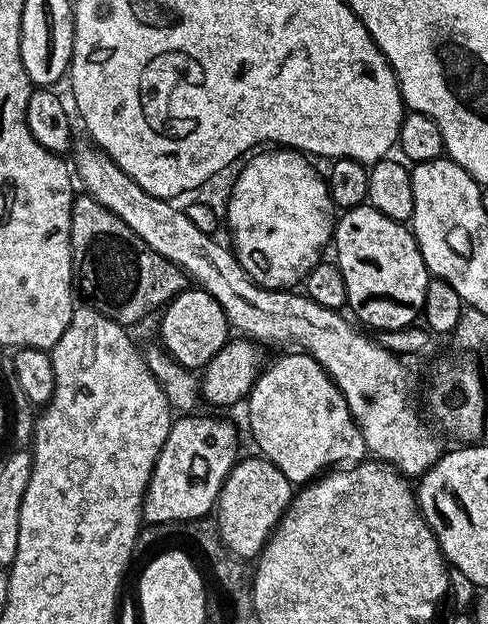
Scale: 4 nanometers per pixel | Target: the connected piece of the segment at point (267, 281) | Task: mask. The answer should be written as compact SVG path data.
M293 149L263 151L266 151L263 155L251 154L241 164L242 172L239 173L238 180L230 191L230 200L226 203L224 223L225 226L226 223L230 226L230 235L234 238L232 250L238 264L247 271L253 283L270 291L294 289L305 280L311 264L319 258L318 250L325 243L327 246L331 242L336 208L330 200L330 190L326 187L325 178L320 171L318 175L317 169L310 164L313 162L303 152Z

